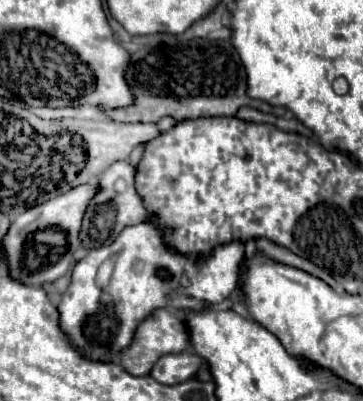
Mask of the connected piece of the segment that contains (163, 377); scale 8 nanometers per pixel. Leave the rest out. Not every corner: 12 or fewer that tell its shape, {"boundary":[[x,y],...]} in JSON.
{"boundary":[[195,353],[163,355],[151,377],[163,385],[183,383],[201,369]]}

